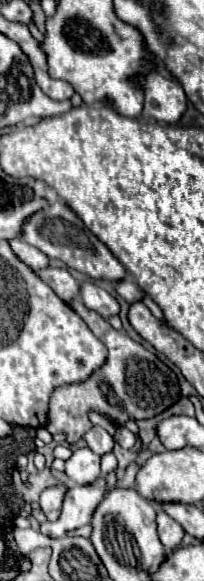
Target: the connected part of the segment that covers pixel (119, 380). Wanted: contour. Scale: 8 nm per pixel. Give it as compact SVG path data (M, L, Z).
M73 298L69 306L83 318L83 322L89 326L89 330L107 346L109 356L105 360L105 366L97 368L85 382L59 386L53 390L49 400L49 416L47 416L47 430L51 434L63 432L67 436L67 442L77 442L93 424L87 418L87 410L101 410L107 412L113 420L125 422L125 420L139 420L139 418L151 418L159 412L163 412L167 406L177 402L179 398L179 384L173 370L163 364L153 352L145 350L139 342L131 340L127 334L121 334L119 330L111 328L111 324L101 318L97 312L83 306L81 298Z

